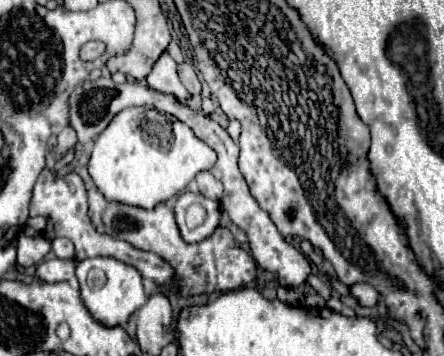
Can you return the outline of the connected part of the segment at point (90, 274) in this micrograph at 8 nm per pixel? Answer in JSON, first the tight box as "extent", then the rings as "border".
{"extent":[76,258,146,328],"border":[[[86,258],[76,264],[76,278],[80,282],[80,298],[88,312],[100,324],[112,328],[126,324],[128,318],[146,302],[142,276],[140,272],[124,262],[114,258]]]}

